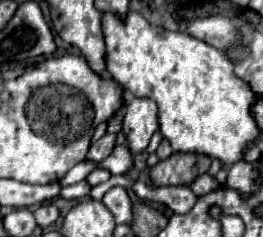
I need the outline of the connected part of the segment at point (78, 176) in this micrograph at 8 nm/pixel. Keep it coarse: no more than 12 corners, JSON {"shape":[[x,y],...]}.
{"shape":[[80,162],[60,180],[70,186],[82,182],[96,164]]}

